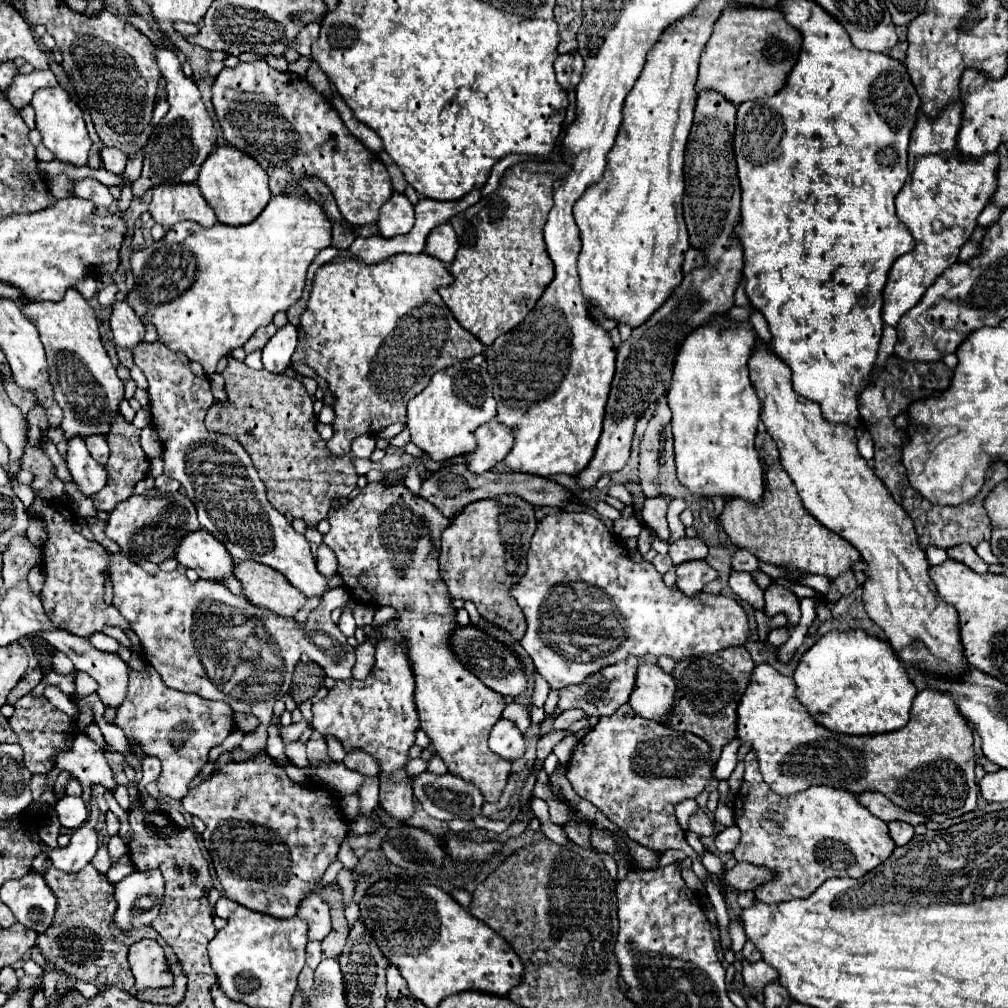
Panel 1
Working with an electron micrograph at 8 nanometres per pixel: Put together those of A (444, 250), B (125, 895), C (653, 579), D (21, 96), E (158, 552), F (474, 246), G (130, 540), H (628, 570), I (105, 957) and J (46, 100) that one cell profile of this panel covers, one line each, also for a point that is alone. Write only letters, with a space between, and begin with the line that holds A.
A
B
C H
D
E G
F
I
J

